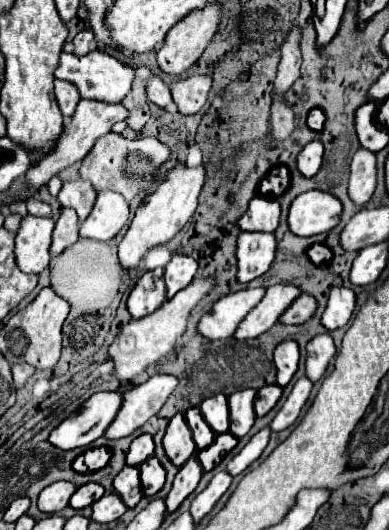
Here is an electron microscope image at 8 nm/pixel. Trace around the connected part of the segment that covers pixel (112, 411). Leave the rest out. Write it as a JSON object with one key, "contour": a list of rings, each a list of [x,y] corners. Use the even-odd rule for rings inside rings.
{"contour":[[[123,390],[93,394],[79,414],[67,416],[49,436],[49,442],[61,450],[89,446],[105,434],[123,404]]]}

